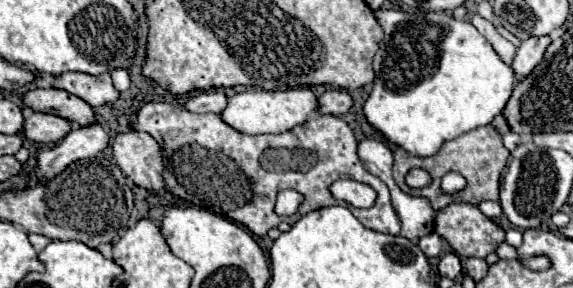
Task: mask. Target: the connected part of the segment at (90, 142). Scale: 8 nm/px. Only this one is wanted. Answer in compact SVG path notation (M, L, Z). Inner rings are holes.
M94 122L90 126L74 126L58 146L44 150L38 156L36 176L40 180L50 180L58 172L62 172L68 164L80 158L92 158L98 152L106 150L108 144L110 134L100 122Z

